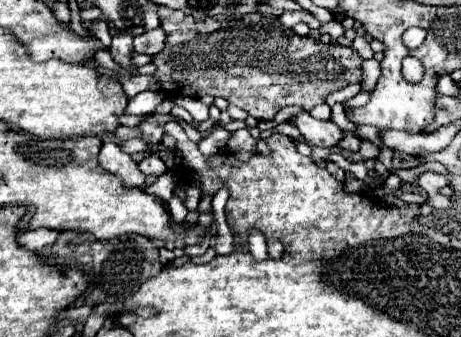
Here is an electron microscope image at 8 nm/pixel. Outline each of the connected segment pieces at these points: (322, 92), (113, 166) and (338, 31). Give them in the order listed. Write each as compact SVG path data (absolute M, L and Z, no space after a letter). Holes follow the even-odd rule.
M246 14L244 18L218 18L216 20L188 20L188 22L172 22L162 20L162 30L166 32L166 44L162 52L154 56L154 64L160 66L156 76L158 84L162 88L172 86L172 96L222 96L230 104L246 110L256 120L272 120L276 114L276 104L286 106L294 104L304 110L312 110L314 106L322 104L324 98L340 88L346 88L350 84L362 82L362 58L352 50L344 46L332 46L324 44L314 38L300 38L290 28L284 28L274 14ZM284 92L290 92L284 96Z
M104 142L102 150L100 150L100 164L104 170L122 178L122 184L126 188L144 186L144 174L138 170L138 164L126 152L122 152L118 144Z
M332 20L332 22L328 22L328 24L322 24L320 28L318 28L318 34L322 36L322 34L328 34L332 40L338 40L342 34L344 34L344 28L342 28L342 24L338 22L338 20Z

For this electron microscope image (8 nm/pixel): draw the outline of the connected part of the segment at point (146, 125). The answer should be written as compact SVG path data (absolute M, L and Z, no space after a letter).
M144 114L138 130L142 132L142 140L146 140L148 148L156 148L164 136L164 124L174 120L172 114Z

